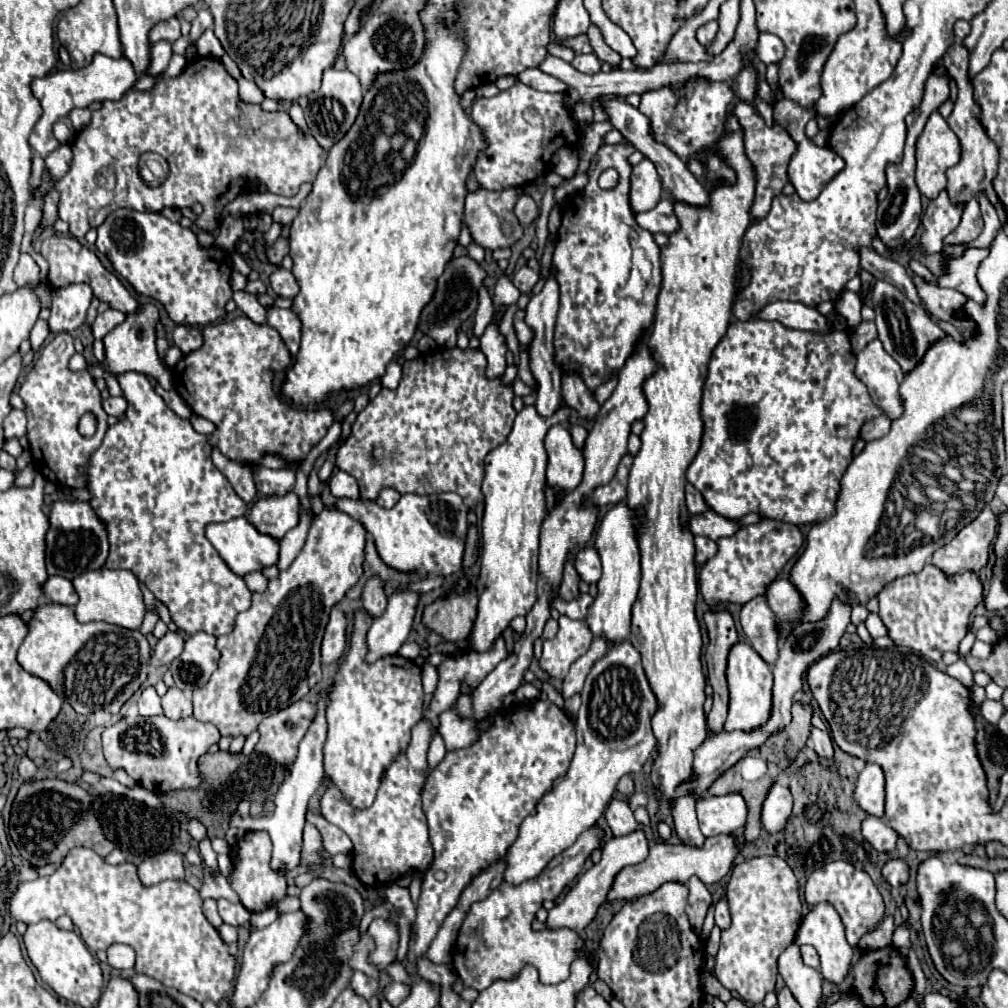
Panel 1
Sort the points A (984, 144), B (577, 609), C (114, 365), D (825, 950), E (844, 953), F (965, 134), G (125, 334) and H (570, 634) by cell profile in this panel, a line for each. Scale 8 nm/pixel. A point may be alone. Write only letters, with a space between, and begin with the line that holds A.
A F
B
C G
D E
H

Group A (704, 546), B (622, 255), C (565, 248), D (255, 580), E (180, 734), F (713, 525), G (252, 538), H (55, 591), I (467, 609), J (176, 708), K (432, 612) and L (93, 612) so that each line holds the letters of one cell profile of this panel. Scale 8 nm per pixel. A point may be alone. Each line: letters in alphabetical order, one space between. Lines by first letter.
A
B C
D
E
F
G
H
I K
J
L

